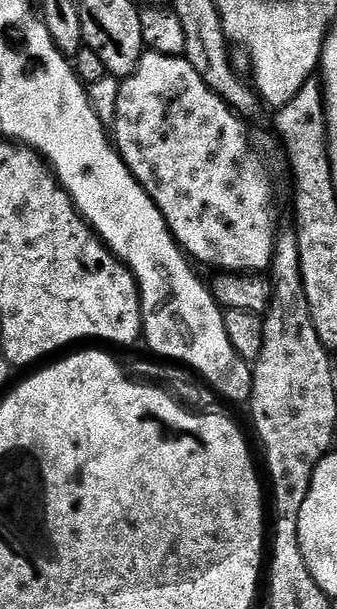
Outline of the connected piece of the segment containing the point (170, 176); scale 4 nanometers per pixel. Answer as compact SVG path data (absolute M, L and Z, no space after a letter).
M146 51L138 61L130 77L125 78L119 87L118 102L115 107L115 117L112 122L112 133L116 138L116 148L122 154L124 163L132 171L132 175L148 191L150 198L156 203L158 210L164 215L170 233L175 241L199 266L211 265L226 275L258 275L271 268L276 246L276 232L274 233L274 185L270 182L270 173L262 162L262 157L250 146L250 133L246 130L247 122L230 108L230 104L220 95L216 95L200 79L196 67L187 61L185 56L169 57Z

